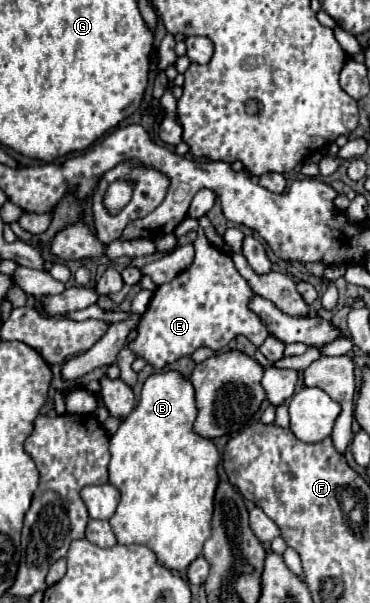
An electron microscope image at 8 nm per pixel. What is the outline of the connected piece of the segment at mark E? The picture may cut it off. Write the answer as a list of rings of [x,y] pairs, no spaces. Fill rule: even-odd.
[[[202,230],[194,240],[194,248],[196,256],[192,266],[180,272],[172,282],[156,288],[150,306],[140,320],[138,336],[128,344],[136,356],[144,356],[148,364],[156,368],[164,368],[182,356],[190,356],[202,346],[220,350],[238,334],[244,334],[254,346],[260,346],[268,336],[266,326],[248,306],[252,288],[238,274],[230,254],[210,244]]]

